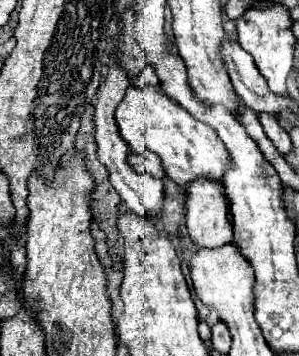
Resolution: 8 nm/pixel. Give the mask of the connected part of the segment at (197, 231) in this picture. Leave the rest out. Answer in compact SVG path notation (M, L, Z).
M196 177L190 181L186 191L186 227L192 241L200 247L220 247L232 243L232 221L230 207L222 189L222 183L210 181L210 177Z

